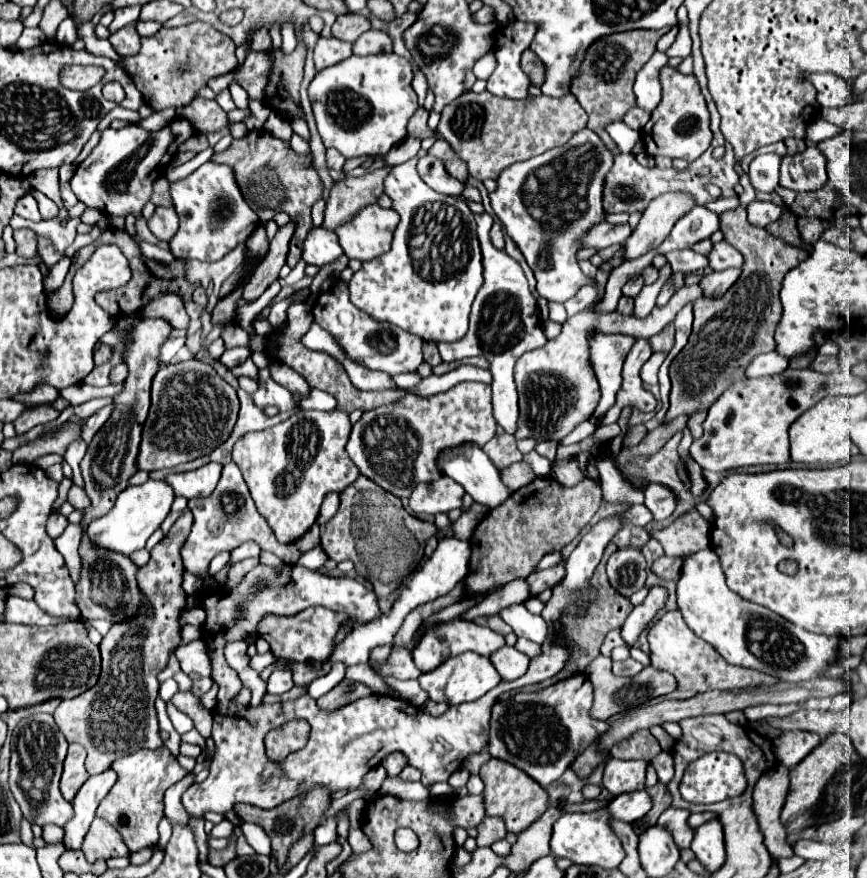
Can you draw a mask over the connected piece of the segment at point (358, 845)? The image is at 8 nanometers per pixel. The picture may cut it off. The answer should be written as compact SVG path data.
M350 827L350 829L348 829L348 843L350 843L352 851L356 851L356 853L362 853L362 851L372 849L372 845L370 845L368 837L366 837L360 829L354 829L354 827Z

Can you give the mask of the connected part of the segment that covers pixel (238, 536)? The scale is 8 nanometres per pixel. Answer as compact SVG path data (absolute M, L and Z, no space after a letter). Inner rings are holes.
M232 461L224 465L222 477L220 477L214 493L208 497L190 499L188 509L194 515L194 525L192 525L192 531L182 547L182 559L184 559L184 569L188 573L200 577L202 581L208 577L210 561L220 551L226 551L226 549L232 551L248 539L254 539L260 545L260 549L272 551L278 559L282 559L288 565L294 565L302 555L302 551L294 543L282 545L280 541L276 541L272 529L268 529L268 523L260 517L260 513L256 513L256 505L252 505L252 497L248 493L248 487L244 485L242 473L240 473L238 465Z

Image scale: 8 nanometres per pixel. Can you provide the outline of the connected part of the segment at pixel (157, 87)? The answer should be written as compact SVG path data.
M194 21L176 29L162 27L156 35L144 37L142 49L132 57L122 59L122 65L124 71L132 77L136 89L142 93L144 101L154 111L162 111L168 107L178 109L188 105L196 91L208 83L208 79L234 71L234 51L236 45L228 35L212 29L208 23Z

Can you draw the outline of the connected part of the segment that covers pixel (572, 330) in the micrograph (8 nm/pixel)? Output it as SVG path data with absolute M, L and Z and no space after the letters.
M700 283L684 285L682 291L676 291L674 297L664 307L654 307L654 313L650 313L648 319L640 321L634 315L620 315L616 311L612 313L600 313L596 311L596 303L588 305L584 311L568 317L562 325L562 331L558 337L550 339L544 347L536 351L524 353L514 367L514 381L520 395L520 419L518 419L518 431L516 439L532 437L536 441L562 441L570 431L574 431L582 421L590 419L598 401L600 401L600 389L596 375L590 365L590 333L626 333L634 337L652 337L660 333L668 323L674 321L678 311L686 305L702 297L704 291Z

